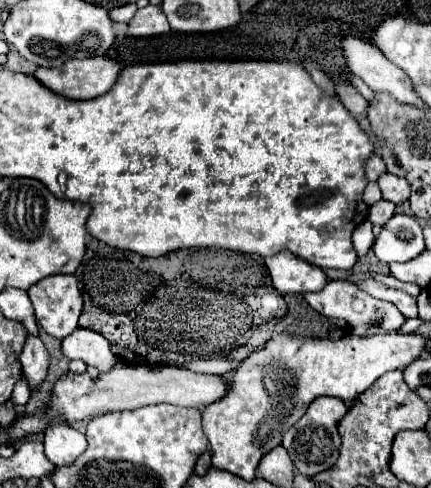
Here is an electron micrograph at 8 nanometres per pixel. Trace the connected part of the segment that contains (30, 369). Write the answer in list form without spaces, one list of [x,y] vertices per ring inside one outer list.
[[[28,335],[20,353],[20,363],[30,387],[36,387],[44,381],[48,369],[48,351],[41,338]]]

